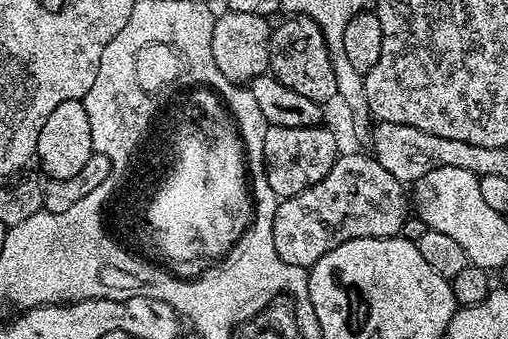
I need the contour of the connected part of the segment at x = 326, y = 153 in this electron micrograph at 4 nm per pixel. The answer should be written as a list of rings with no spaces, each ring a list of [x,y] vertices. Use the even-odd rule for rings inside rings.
[[[323,124],[309,128],[267,127],[263,149],[263,169],[267,172],[265,186],[272,189],[278,199],[297,196],[329,176],[329,168],[333,168],[341,147],[334,132],[325,127]]]

